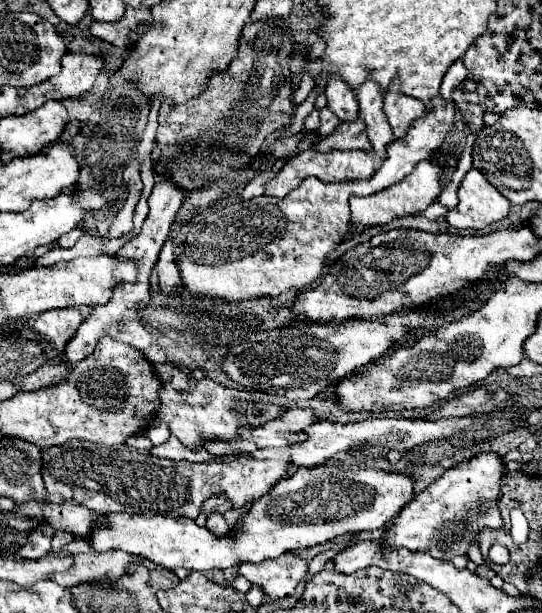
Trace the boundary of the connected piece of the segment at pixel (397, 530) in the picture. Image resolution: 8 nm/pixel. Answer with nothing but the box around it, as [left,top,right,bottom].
[380,452,506,562]

